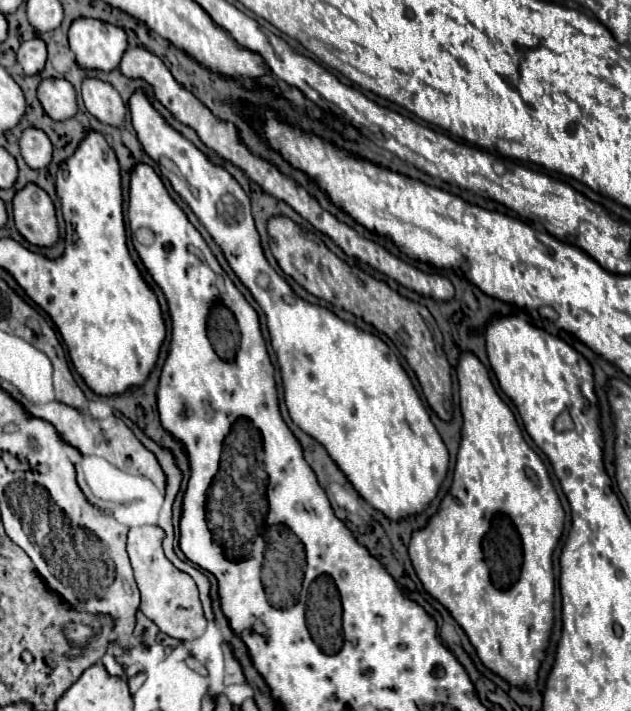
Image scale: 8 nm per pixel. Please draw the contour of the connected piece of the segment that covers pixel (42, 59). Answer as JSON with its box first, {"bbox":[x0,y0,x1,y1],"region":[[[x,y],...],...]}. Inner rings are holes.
{"bbox":[17,38,47,76],"region":[[[33,38],[21,44],[17,52],[17,62],[23,68],[25,76],[35,76],[45,68],[47,62],[47,48],[41,38]]]}

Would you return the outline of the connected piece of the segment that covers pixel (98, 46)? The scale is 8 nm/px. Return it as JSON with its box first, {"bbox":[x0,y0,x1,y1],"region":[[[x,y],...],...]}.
{"bbox":[69,20,127,72],"region":[[[75,20],[69,28],[69,46],[81,68],[111,72],[125,54],[127,36],[107,22]]]}

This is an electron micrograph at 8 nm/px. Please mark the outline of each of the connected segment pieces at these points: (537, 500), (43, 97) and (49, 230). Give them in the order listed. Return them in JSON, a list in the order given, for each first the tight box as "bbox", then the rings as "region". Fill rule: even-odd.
[{"bbox":[409,354,565,690],"region":[[[461,354],[457,378],[463,436],[455,462],[453,486],[427,528],[413,532],[409,558],[427,594],[439,600],[465,630],[483,666],[515,688],[533,690],[553,630],[555,576],[551,556],[563,532],[565,512],[545,464],[523,440],[513,412],[495,392],[487,368],[473,354]],[[527,468],[537,474],[539,484],[533,484],[525,476]]]},{"bbox":[37,78,77,122],"region":[[[57,78],[43,80],[37,88],[37,96],[47,116],[57,122],[73,118],[77,114],[75,88],[67,80],[57,80]]]},{"bbox":[13,184,59,248],"region":[[[29,184],[13,198],[13,216],[19,234],[33,246],[51,248],[59,238],[55,208],[47,192]]]}]

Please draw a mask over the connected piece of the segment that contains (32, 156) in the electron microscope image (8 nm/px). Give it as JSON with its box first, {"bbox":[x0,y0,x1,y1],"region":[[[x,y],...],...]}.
{"bbox":[19,128,53,170],"region":[[[27,128],[19,140],[19,146],[21,146],[21,154],[23,154],[27,166],[33,170],[43,170],[53,160],[53,146],[51,146],[47,134],[41,130]]]}

